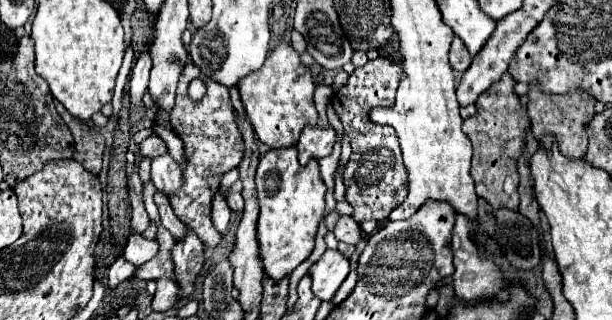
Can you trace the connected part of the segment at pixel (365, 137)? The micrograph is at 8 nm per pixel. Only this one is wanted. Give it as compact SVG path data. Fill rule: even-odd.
M378 57L358 67L348 83L334 93L332 105L344 125L344 133L352 141L352 155L344 171L346 185L346 201L352 205L352 219L356 223L364 223L368 219L386 221L390 211L400 205L408 193L406 169L402 165L400 145L396 141L396 131L392 127L382 127L370 121L368 113L374 107L390 107L394 103L394 93L400 85L400 65L390 59Z

